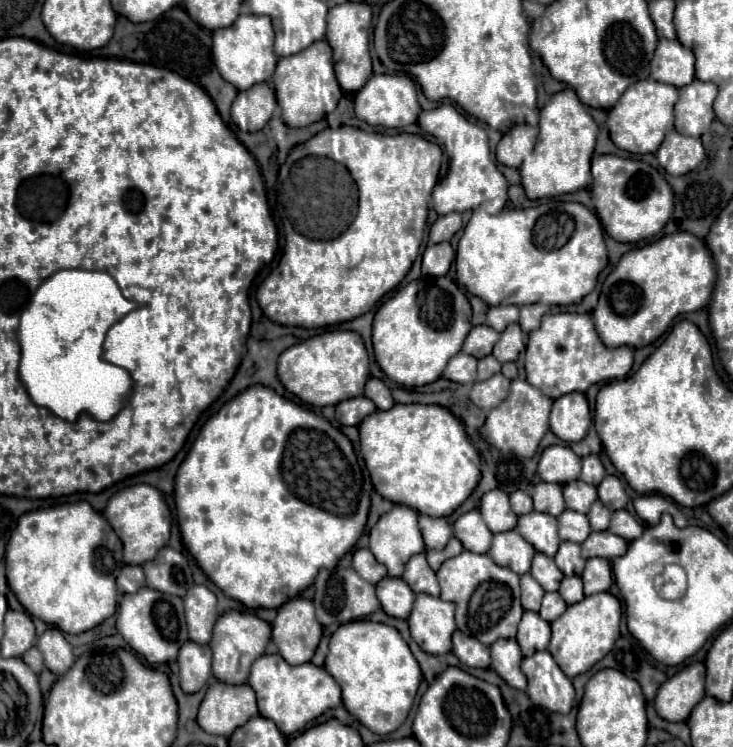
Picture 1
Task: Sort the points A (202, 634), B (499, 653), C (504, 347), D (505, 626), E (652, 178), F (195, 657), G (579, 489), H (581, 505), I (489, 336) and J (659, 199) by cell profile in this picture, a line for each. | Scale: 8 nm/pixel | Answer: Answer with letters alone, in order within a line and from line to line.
A
B
C
D
E J
F
G H
I

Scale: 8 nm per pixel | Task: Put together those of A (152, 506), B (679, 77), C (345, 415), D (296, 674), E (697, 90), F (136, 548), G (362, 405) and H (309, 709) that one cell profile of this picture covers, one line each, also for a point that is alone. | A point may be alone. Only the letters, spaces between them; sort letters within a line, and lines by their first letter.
A F
B
C G
D H
E

